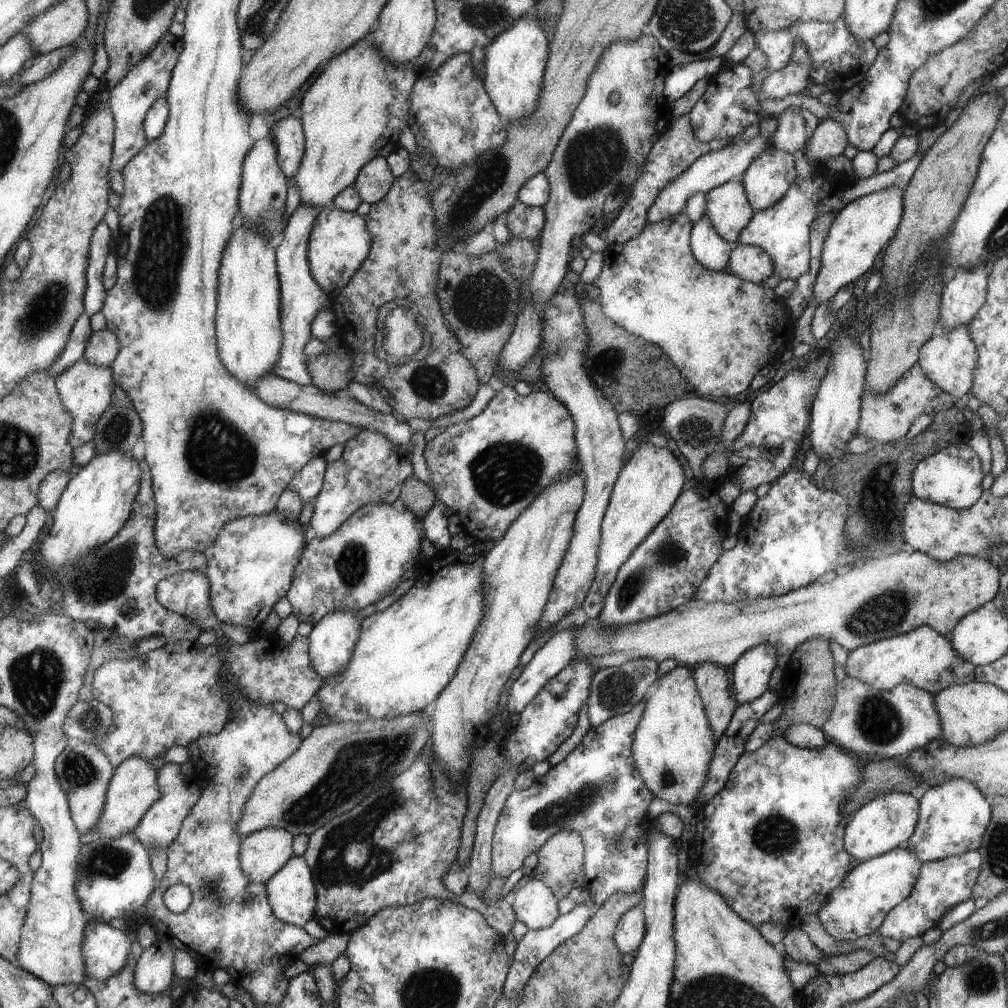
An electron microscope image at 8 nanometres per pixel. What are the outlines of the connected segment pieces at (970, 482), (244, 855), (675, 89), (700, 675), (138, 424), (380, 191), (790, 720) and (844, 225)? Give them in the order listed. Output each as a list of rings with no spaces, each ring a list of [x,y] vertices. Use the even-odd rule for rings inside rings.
[[[951,444],[918,462],[912,476],[913,496],[954,510],[970,508],[983,493],[982,462],[968,444]]]
[[[268,827],[241,836],[241,867],[253,884],[265,884],[296,856],[294,837],[280,827]]]
[[[716,57],[672,66],[665,76],[664,95],[670,100],[682,98],[700,78],[709,78],[719,67],[720,60]]]
[[[711,663],[702,664],[692,672],[701,700],[705,702],[713,737],[720,740],[733,720],[732,710],[736,710],[736,700],[730,696],[728,674],[721,665]]]
[[[116,390],[113,393],[113,404],[110,404],[105,415],[98,420],[94,444],[96,453],[126,452],[132,454],[135,444],[143,437],[143,423],[128,398],[128,394]]]
[[[377,157],[362,168],[354,188],[358,190],[362,202],[372,205],[385,199],[395,182],[389,162],[384,157]]]
[[[814,637],[805,640],[790,656],[790,663],[780,682],[779,702],[784,712],[773,723],[776,734],[783,735],[794,724],[810,724],[821,729],[829,721],[834,704],[837,703],[837,680],[834,675],[835,662],[827,638]]]
[[[894,186],[868,193],[843,206],[834,217],[828,236],[824,240],[822,268],[816,276],[814,296],[810,304],[832,301],[840,288],[856,282],[860,276],[872,270],[878,253],[897,236],[904,214],[904,193],[902,189]]]

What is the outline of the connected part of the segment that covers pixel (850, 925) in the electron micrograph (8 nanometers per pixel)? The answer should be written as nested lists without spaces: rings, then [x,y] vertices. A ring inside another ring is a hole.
[[[904,845],[873,859],[854,863],[841,887],[825,900],[817,912],[824,930],[836,942],[845,943],[878,931],[886,915],[912,894],[920,878],[922,863],[917,853]]]

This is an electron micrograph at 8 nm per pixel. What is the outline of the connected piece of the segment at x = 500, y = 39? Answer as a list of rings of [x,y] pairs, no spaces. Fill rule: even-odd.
[[[529,11],[526,16],[518,16],[514,24],[510,24],[508,30],[502,30],[498,34],[489,48],[486,48],[484,78],[485,88],[488,90],[489,97],[492,98],[493,104],[498,104],[498,112],[502,118],[506,116],[506,122],[514,120],[524,120],[530,116],[537,108],[538,100],[541,99],[542,84],[544,83],[546,64],[548,63],[548,36],[542,32],[542,24],[534,16],[530,16]]]

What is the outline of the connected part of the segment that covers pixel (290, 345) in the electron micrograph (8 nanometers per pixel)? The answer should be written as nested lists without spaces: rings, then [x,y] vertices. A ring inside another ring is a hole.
[[[299,205],[289,217],[289,223],[285,229],[285,239],[278,246],[278,272],[282,272],[282,332],[286,332],[286,348],[282,348],[282,360],[278,360],[278,368],[274,368],[273,374],[276,377],[307,387],[313,385],[312,374],[309,373],[308,368],[309,356],[304,354],[304,348],[312,336],[310,324],[314,322],[314,318],[320,310],[331,308],[332,304],[332,298],[325,293],[325,290],[317,284],[316,278],[313,277],[308,258],[309,237],[313,233],[313,225],[322,210],[323,208]]]

